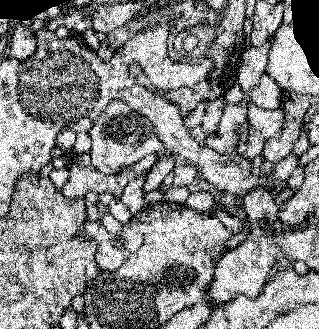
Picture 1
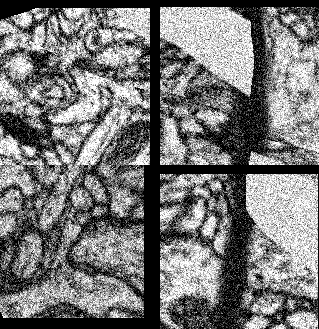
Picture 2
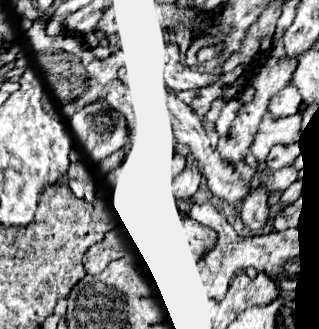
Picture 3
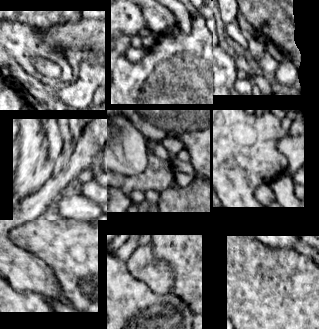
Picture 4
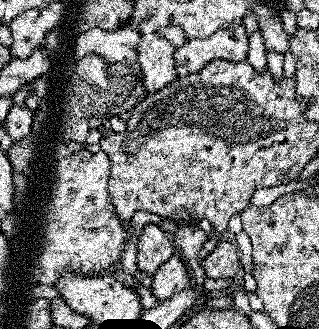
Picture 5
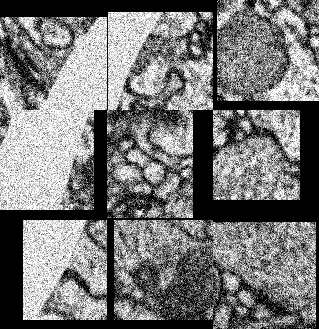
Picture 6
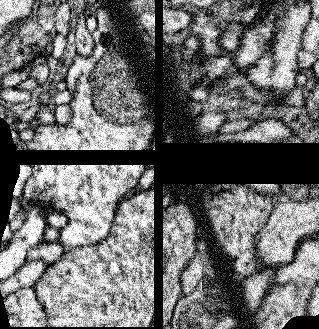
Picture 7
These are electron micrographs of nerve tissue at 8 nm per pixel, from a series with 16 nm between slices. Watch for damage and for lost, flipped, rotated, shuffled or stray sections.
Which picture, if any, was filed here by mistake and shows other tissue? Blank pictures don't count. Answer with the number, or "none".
5

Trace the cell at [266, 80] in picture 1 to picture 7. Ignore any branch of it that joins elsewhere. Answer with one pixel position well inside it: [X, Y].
[313, 39]

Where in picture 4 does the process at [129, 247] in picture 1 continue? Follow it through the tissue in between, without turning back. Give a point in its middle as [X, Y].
[156, 275]

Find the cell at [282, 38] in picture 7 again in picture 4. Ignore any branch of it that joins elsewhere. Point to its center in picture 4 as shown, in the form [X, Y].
[31, 172]

